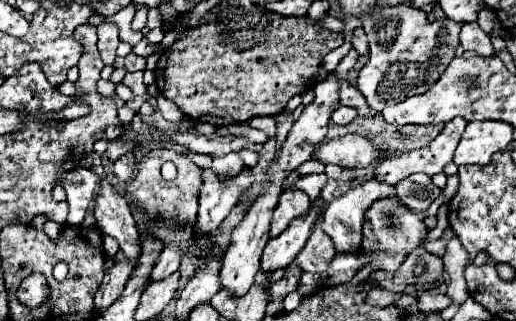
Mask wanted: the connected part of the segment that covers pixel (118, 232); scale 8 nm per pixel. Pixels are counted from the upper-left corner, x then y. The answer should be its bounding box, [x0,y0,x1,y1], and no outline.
[82,152,140,262]

